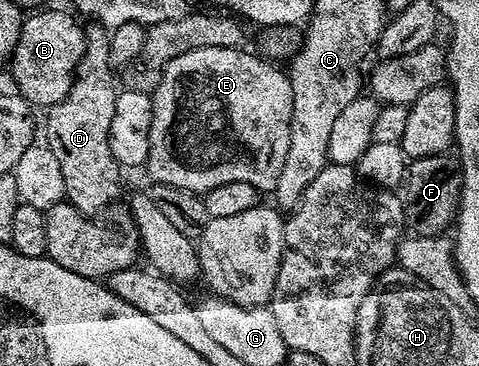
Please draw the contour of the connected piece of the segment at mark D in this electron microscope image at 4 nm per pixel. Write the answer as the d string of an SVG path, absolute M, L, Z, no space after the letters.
M96 24L86 25L84 31L85 55L81 57L77 75L64 100L48 107L43 142L55 152L55 160L59 160L66 199L80 214L97 216L108 211L121 194L123 167L111 156L109 144L111 115L115 112L119 86L109 57L110 31Z

